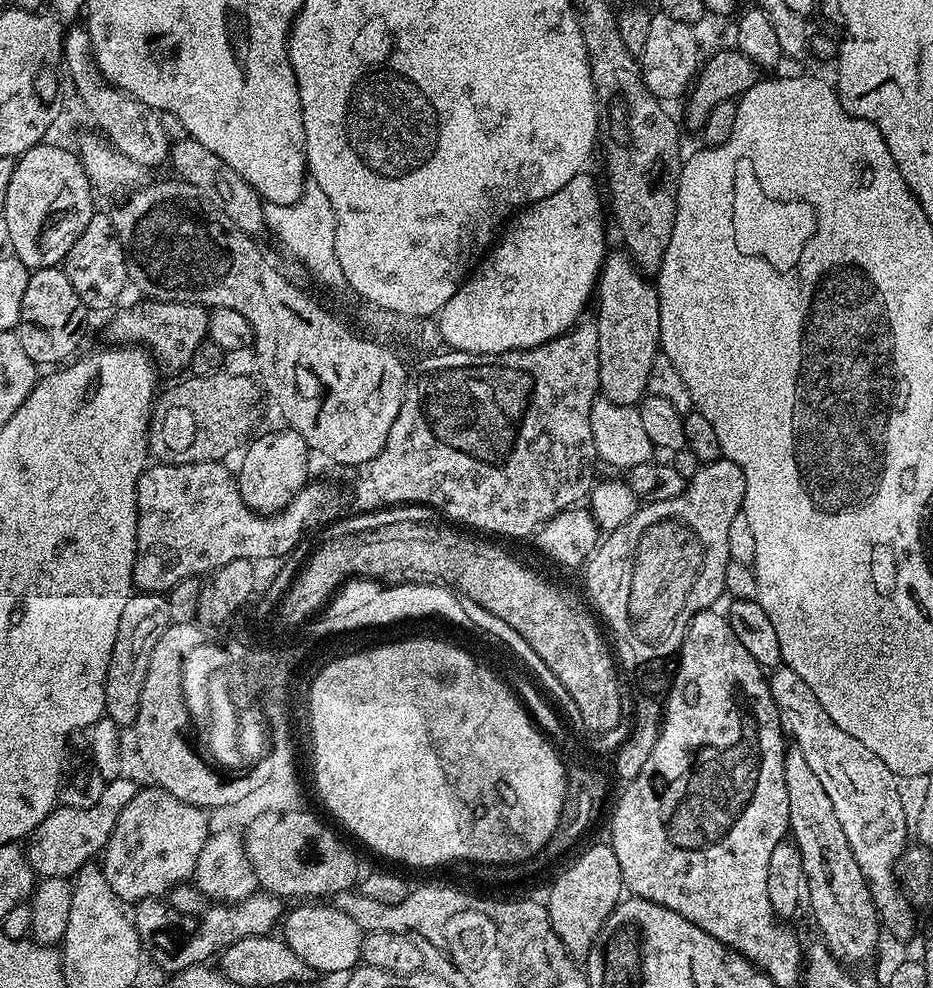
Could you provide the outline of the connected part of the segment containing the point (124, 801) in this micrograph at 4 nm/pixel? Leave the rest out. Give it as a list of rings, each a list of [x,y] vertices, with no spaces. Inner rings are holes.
[[[121,774],[116,780],[107,781],[102,790],[102,798],[94,802],[89,808],[66,808],[57,806],[52,813],[44,819],[32,835],[27,837],[26,851],[32,871],[37,877],[63,876],[75,877],[80,867],[88,861],[95,861],[108,845],[110,834],[118,822],[118,814],[126,810],[130,798],[138,790],[138,784]]]

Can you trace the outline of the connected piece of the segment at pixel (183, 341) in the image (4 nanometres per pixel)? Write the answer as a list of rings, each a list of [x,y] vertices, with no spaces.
[[[144,298],[141,301],[141,304],[132,304],[129,308],[121,307],[115,313],[117,316],[108,328],[109,334],[116,339],[113,341],[120,346],[143,346],[161,369],[169,368],[172,372],[179,368],[187,369],[194,358],[194,350],[208,339],[209,309],[202,304],[169,300]]]

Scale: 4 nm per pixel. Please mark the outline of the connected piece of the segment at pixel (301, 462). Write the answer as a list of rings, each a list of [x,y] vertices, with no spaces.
[[[287,426],[281,428],[281,432],[261,431],[243,449],[245,452],[240,460],[240,472],[238,468],[242,502],[246,502],[246,506],[250,506],[253,512],[262,516],[273,516],[275,512],[283,512],[310,480],[308,476],[310,449],[307,442],[302,438],[302,434],[298,434],[292,428]]]

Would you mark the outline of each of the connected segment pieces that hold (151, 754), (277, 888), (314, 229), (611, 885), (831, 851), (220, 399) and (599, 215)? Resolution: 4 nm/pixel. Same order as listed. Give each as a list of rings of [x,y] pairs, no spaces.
[[[199,623],[168,625],[166,634],[158,638],[154,654],[150,654],[150,666],[146,666],[146,682],[142,682],[142,702],[138,702],[138,718],[134,725],[136,752],[148,771],[153,785],[192,804],[195,808],[213,810],[228,808],[231,804],[243,805],[247,795],[271,779],[269,765],[256,762],[241,776],[224,772],[224,765],[208,762],[199,753],[196,733],[190,724],[191,715],[183,694],[183,658],[188,651],[205,643],[205,629]]]
[[[274,811],[251,817],[248,832],[243,833],[244,849],[260,888],[281,898],[332,898],[337,892],[349,891],[358,880],[355,854],[318,817],[302,811]]]
[[[311,178],[304,181],[304,193],[293,204],[264,205],[264,226],[270,233],[273,232],[284,243],[285,248],[292,256],[297,256],[308,267],[308,272],[324,288],[345,287],[342,266],[338,266],[338,258],[334,250],[336,237],[336,219],[334,206],[330,206],[330,198],[322,194],[322,186]]]
[[[607,843],[586,849],[553,884],[550,884],[546,895],[550,926],[572,957],[587,957],[592,943],[596,941],[596,935],[604,929],[604,923],[616,909],[625,892],[618,858]]]
[[[785,747],[784,777],[786,802],[790,804],[788,830],[801,852],[801,866],[806,877],[806,904],[808,902],[812,907],[812,916],[820,927],[819,939],[836,960],[848,966],[860,964],[875,954],[882,937],[882,925],[872,905],[868,882],[850,850],[850,842],[846,842],[842,822],[838,822],[838,814],[834,814],[834,806],[822,782],[818,782],[800,748]]]
[[[221,370],[212,376],[189,375],[188,380],[159,393],[156,403],[152,405],[152,418],[148,422],[148,450],[153,461],[162,464],[201,464],[207,460],[224,462],[236,447],[239,449],[249,443],[250,437],[257,431],[256,423],[260,420],[262,388],[253,377],[252,381],[248,376],[235,376],[228,371]]]
[[[587,171],[579,172],[562,186],[562,190],[554,190],[550,198],[542,198],[521,208],[507,221],[502,235],[438,314],[440,338],[449,349],[476,352],[480,356],[492,356],[495,352],[522,352],[562,335],[585,315],[584,307],[597,291],[606,255],[606,208],[600,205],[601,189],[600,192],[596,189],[595,182],[588,175]]]

